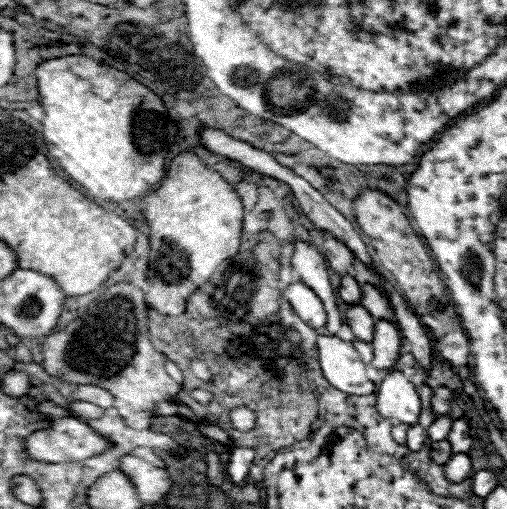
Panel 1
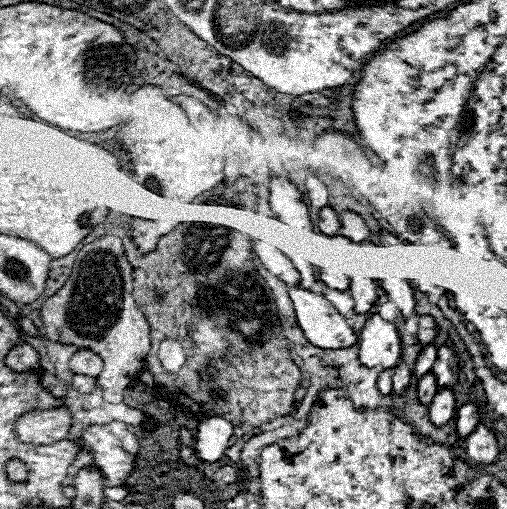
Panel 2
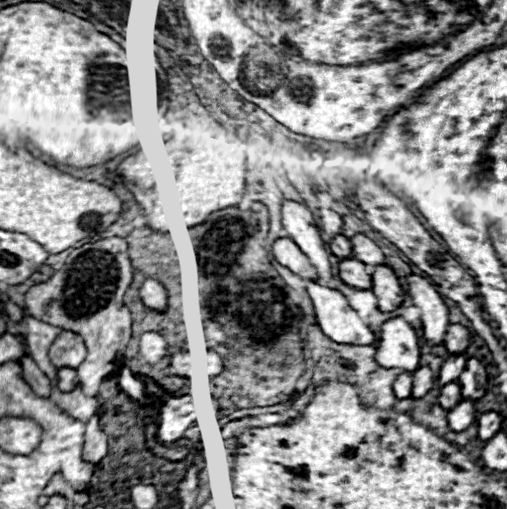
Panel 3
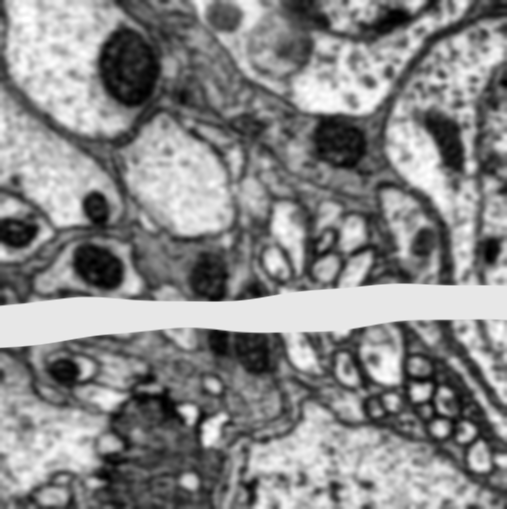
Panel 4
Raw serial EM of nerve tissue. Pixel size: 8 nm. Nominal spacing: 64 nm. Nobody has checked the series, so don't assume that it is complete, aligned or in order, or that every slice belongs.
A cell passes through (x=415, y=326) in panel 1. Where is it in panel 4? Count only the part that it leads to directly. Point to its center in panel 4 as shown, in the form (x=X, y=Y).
(x=381, y=351)

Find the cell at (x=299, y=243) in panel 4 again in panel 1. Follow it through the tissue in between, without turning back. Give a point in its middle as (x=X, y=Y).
(x=314, y=269)

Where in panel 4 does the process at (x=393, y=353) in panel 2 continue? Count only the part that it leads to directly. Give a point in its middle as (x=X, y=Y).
(x=348, y=375)

